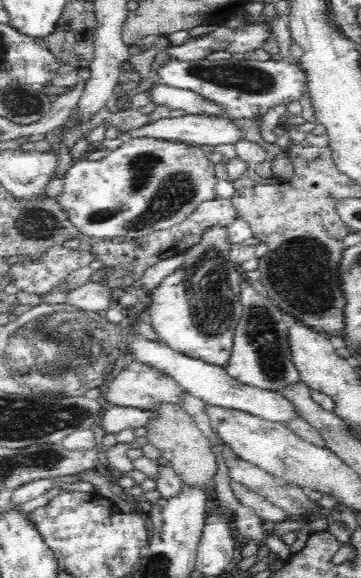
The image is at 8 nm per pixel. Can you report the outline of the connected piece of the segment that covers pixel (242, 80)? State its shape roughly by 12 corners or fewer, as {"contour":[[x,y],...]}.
{"contour":[[202,59],[164,63],[162,85],[192,91],[229,119],[300,102],[302,65]]}

